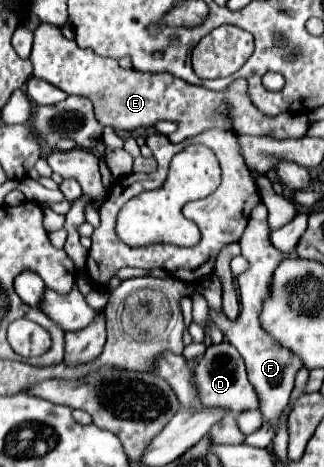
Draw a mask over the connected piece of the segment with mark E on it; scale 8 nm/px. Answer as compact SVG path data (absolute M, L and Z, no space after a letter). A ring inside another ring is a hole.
M40 24L34 32L34 46L30 54L30 62L34 64L32 76L42 78L56 88L64 90L66 94L76 94L90 98L94 104L96 120L104 126L114 126L116 130L134 130L134 128L148 128L154 126L158 120L174 120L178 122L178 130L174 132L174 142L182 142L186 138L198 136L204 130L210 128L224 128L232 130L236 134L250 134L250 136L272 136L272 138L302 138L308 130L308 118L306 114L280 114L276 118L262 114L248 98L246 94L246 80L236 80L226 92L212 92L204 86L194 86L184 82L182 78L176 78L170 72L140 72L140 70L124 70L118 66L118 60L104 58L94 54L92 50L82 50L74 40L68 40L62 34L62 26L50 26Z

